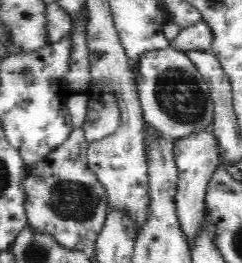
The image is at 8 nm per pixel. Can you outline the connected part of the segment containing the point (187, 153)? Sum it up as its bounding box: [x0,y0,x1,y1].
[174,125,220,247]

